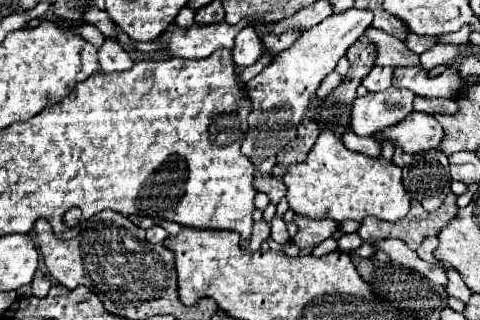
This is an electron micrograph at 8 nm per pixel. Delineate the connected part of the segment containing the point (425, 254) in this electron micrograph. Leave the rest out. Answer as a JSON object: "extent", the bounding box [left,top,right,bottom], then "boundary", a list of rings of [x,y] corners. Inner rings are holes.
{"extent":[416,236,440,264],"boundary":[[[426,236],[424,242],[420,244],[420,248],[416,250],[416,254],[418,254],[422,260],[430,262],[430,264],[440,264],[440,262],[434,258],[436,246],[438,246],[438,238],[436,238],[436,236]]]}

